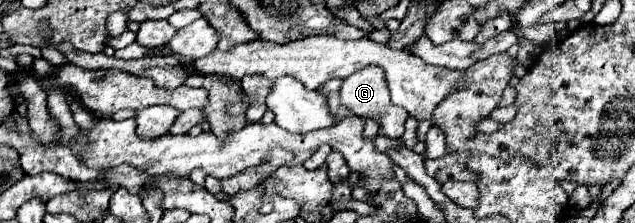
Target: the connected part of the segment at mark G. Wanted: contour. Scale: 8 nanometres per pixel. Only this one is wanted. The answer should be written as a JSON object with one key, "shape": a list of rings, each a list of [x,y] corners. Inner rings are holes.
{"shape":[[[368,65],[366,69],[360,69],[342,81],[340,105],[350,109],[356,117],[366,117],[366,119],[376,121],[380,127],[378,133],[384,137],[394,139],[394,137],[402,137],[402,133],[404,133],[404,121],[406,121],[408,113],[390,103],[390,95],[386,89],[386,79],[382,77],[382,69],[378,69],[374,65]]]}

